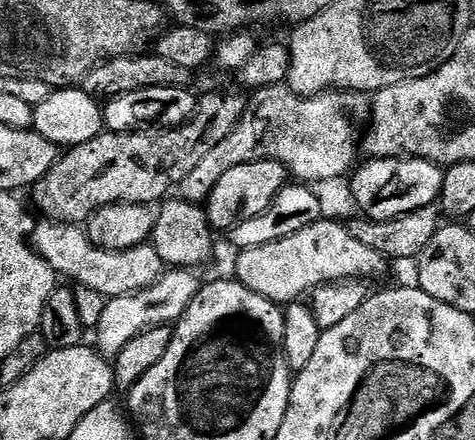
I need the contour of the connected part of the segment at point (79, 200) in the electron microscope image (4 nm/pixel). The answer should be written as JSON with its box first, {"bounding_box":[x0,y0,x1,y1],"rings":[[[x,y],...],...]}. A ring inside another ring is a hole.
{"bounding_box":[33,93,247,224],"rings":[[[203,93],[193,118],[185,126],[162,128],[157,132],[103,132],[88,140],[88,144],[69,147],[58,163],[34,183],[33,209],[52,222],[85,224],[100,208],[121,202],[141,206],[161,203],[171,193],[169,190],[173,186],[174,189],[181,187],[184,176],[242,122],[246,104],[247,99],[238,94]]]}

